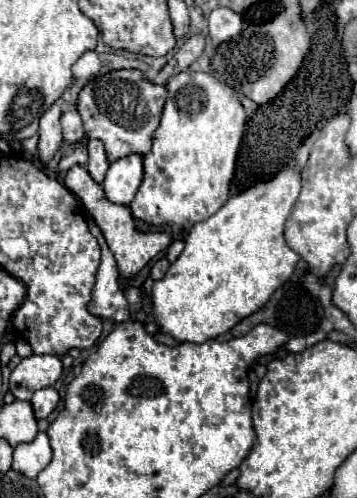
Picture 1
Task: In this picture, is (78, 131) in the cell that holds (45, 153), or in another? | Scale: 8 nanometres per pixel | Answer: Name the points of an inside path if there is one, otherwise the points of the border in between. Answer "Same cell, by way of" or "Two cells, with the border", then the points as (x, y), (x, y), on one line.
Two cells, with the border (63, 112), (61, 117), (61, 127), (63, 134), (63, 143), (65, 145)

